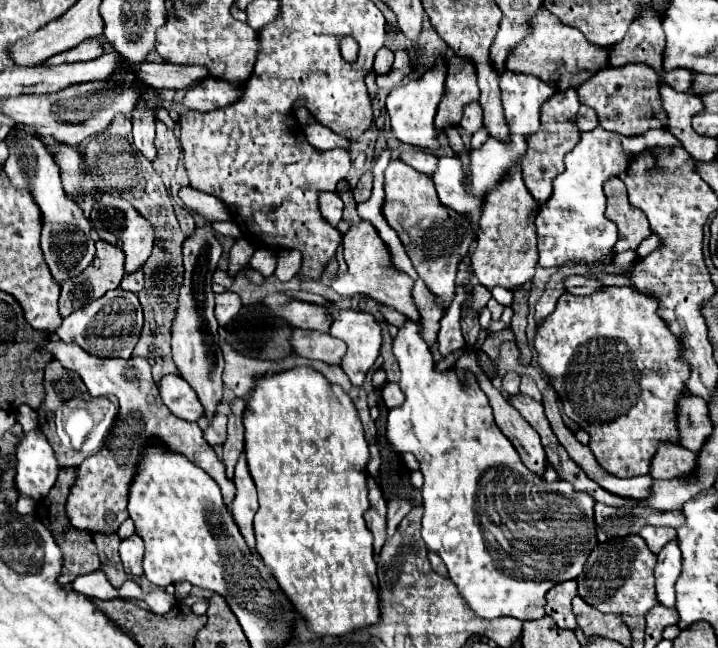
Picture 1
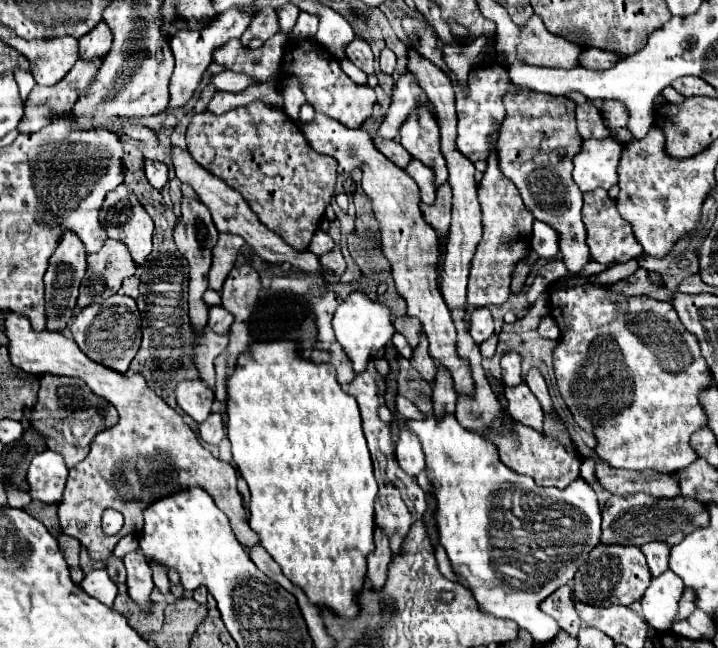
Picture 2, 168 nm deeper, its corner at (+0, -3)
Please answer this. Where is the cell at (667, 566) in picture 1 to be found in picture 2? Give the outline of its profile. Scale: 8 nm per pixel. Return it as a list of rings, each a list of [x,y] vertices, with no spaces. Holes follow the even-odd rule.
[[[666,571],[664,575],[652,579],[642,597],[642,611],[644,619],[656,631],[670,631],[672,621],[678,613],[678,601],[682,597],[682,591],[684,583],[672,571]]]

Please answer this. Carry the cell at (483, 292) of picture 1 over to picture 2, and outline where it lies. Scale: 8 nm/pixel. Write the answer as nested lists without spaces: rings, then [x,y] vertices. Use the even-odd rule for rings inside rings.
[[[486,307],[476,309],[470,317],[470,335],[474,339],[476,345],[482,345],[488,337],[494,335],[494,323],[492,323],[492,315]]]

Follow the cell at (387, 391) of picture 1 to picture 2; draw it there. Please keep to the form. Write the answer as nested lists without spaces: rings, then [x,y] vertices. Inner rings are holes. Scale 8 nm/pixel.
[[[402,395],[396,397],[396,411],[402,413],[406,419],[424,419],[424,413],[410,399],[406,399]]]

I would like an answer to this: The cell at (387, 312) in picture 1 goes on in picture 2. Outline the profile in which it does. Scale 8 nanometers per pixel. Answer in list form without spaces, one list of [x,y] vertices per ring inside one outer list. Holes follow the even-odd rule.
[[[398,317],[398,319],[394,319],[394,327],[396,327],[398,333],[402,333],[408,339],[408,343],[410,343],[412,349],[418,347],[418,343],[420,343],[420,331],[422,331],[418,319]]]

